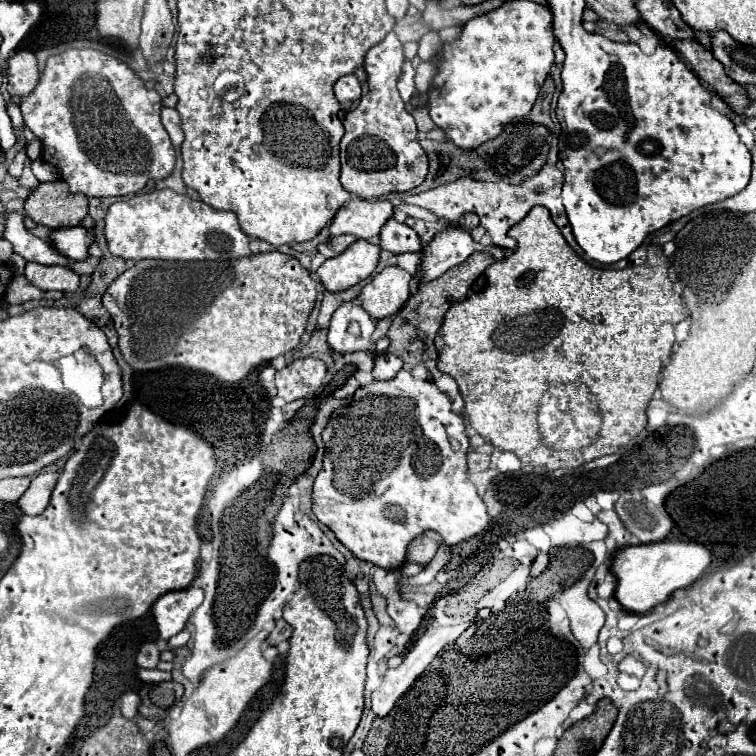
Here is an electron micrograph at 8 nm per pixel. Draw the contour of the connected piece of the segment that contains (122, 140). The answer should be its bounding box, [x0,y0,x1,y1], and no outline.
[20,48,176,198]

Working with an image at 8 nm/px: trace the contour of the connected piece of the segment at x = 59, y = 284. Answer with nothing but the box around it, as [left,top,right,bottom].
[24,264,78,292]

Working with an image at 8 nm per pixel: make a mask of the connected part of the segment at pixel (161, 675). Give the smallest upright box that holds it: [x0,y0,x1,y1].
[138,668,172,684]

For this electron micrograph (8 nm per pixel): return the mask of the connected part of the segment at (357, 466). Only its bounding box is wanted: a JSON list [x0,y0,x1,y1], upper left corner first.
[312,368,490,570]

